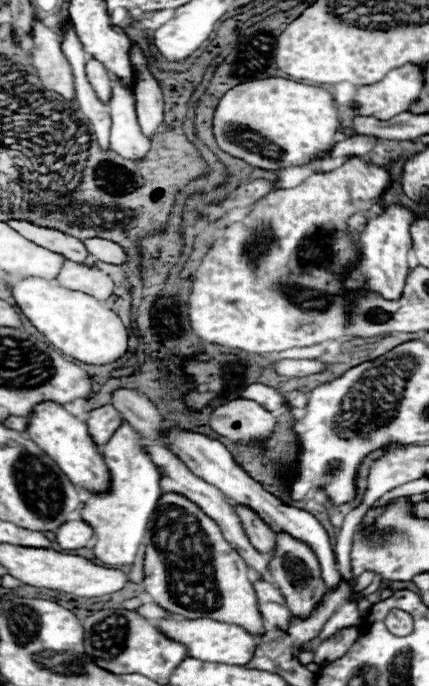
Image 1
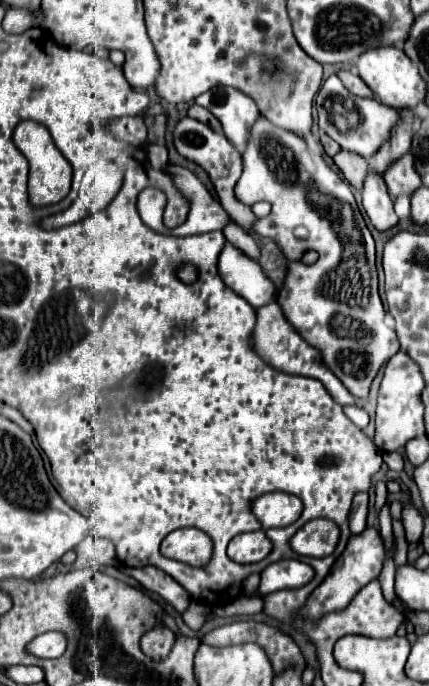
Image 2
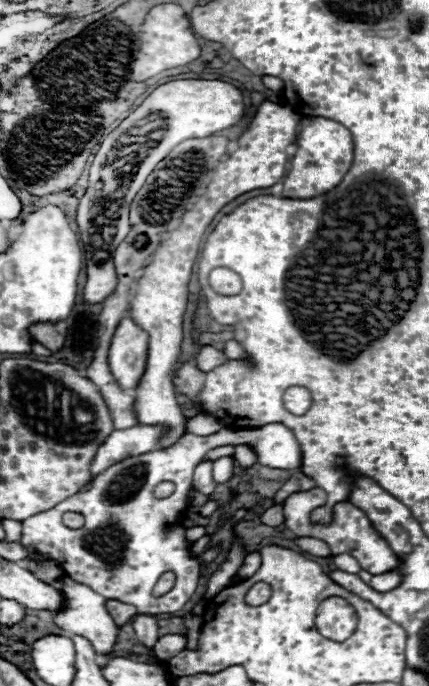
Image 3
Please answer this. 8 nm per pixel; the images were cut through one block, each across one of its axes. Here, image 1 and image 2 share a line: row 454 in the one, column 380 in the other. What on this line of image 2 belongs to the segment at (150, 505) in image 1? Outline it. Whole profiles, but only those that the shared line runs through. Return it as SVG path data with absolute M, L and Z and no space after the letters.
M330 76L316 94L318 126L332 140L336 140L344 150L352 150L364 158L370 158L380 150L380 146L392 136L392 130L398 126L398 110L384 106L376 98L358 98L352 96L340 82L338 76Z

